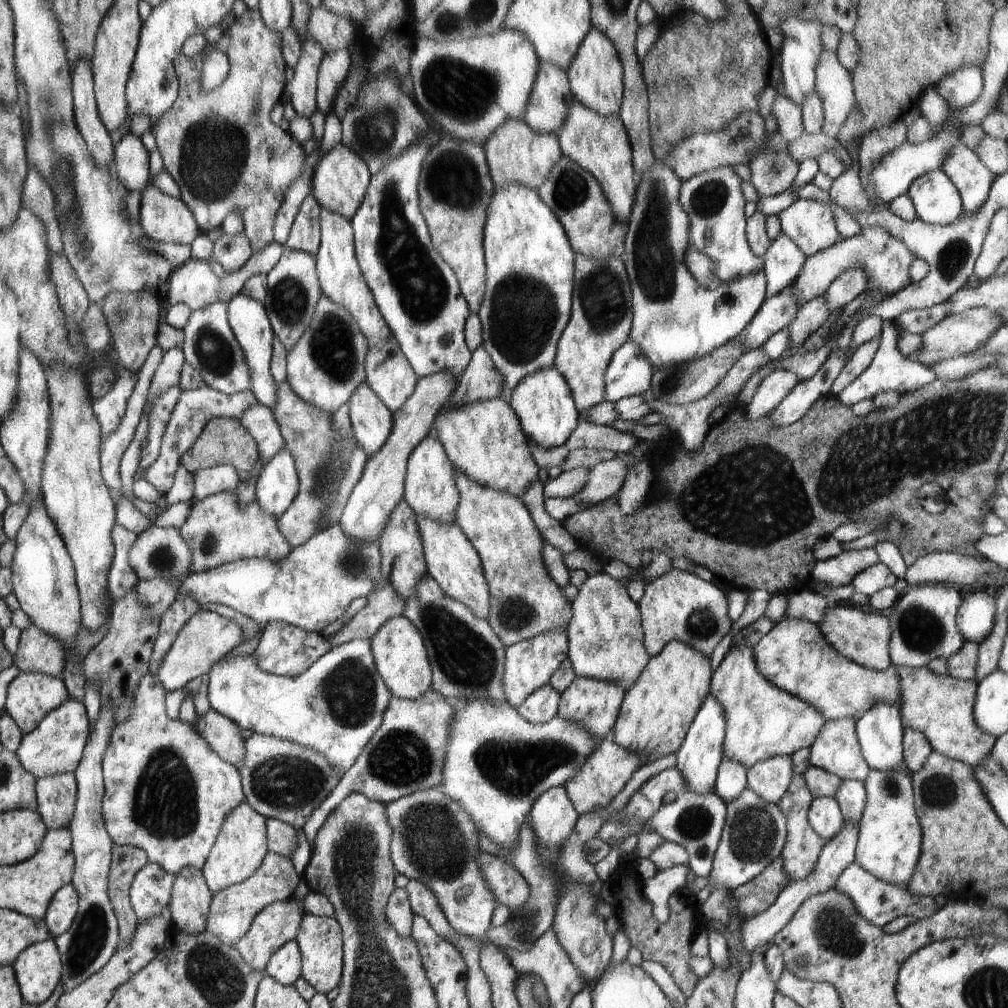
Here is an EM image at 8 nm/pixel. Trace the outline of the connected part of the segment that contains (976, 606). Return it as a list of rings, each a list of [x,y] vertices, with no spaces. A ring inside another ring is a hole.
[[[972,592],[964,600],[956,614],[956,627],[966,642],[980,645],[992,633],[996,618],[996,602],[986,592]]]

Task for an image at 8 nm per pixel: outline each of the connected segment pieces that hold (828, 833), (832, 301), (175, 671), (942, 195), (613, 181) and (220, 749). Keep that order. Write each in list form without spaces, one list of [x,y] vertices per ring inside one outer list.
[[[826,796],[813,798],[807,820],[814,833],[826,843],[837,836],[845,822],[838,802]]]
[[[853,269],[840,274],[823,296],[830,314],[845,307],[866,289],[869,279],[864,270]]]
[[[199,609],[180,628],[178,636],[172,642],[172,647],[160,662],[157,678],[164,689],[166,689],[166,693],[182,689],[194,678],[203,674],[209,674],[209,671],[217,661],[226,657],[226,654],[230,654],[244,640],[244,630],[242,630],[242,627],[238,627],[232,620],[220,616],[216,612]]]
[[[939,169],[916,178],[906,192],[920,220],[930,225],[950,225],[964,211],[963,201],[951,179]]]
[[[573,100],[557,138],[563,155],[589,171],[600,184],[615,218],[628,221],[635,200],[636,174],[633,172],[631,145],[619,114],[603,116]]]
[[[210,708],[205,714],[197,715],[196,724],[191,725],[222,760],[237,769],[243,766],[247,754],[245,740],[242,729],[232,720]]]

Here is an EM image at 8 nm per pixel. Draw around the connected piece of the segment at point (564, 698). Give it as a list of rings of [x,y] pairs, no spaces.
[[[575,677],[572,684],[561,693],[557,716],[580,721],[583,727],[601,744],[606,738],[611,738],[612,728],[618,719],[624,696],[625,690],[621,685],[587,677]]]

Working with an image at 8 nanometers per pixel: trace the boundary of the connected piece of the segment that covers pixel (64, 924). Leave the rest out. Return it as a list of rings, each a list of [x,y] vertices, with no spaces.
[[[72,884],[60,888],[52,898],[44,923],[50,931],[51,938],[61,936],[70,929],[78,915],[79,897]]]

